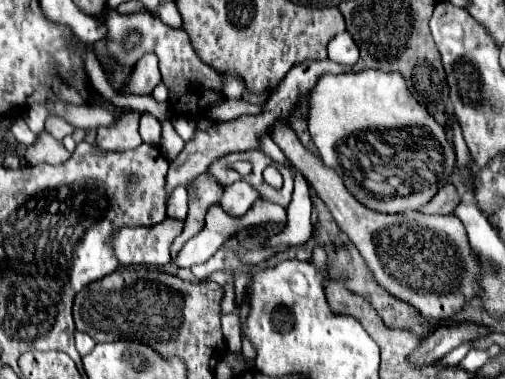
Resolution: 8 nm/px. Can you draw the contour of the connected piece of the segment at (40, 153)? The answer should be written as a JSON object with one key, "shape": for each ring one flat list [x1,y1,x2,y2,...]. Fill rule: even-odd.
{"shape":[[41,133,37,143,31,145,31,153,27,151,27,159,31,159,31,163,41,163,41,161,49,161,49,163,63,163,71,153,57,143,53,137,49,137,47,133]]}

